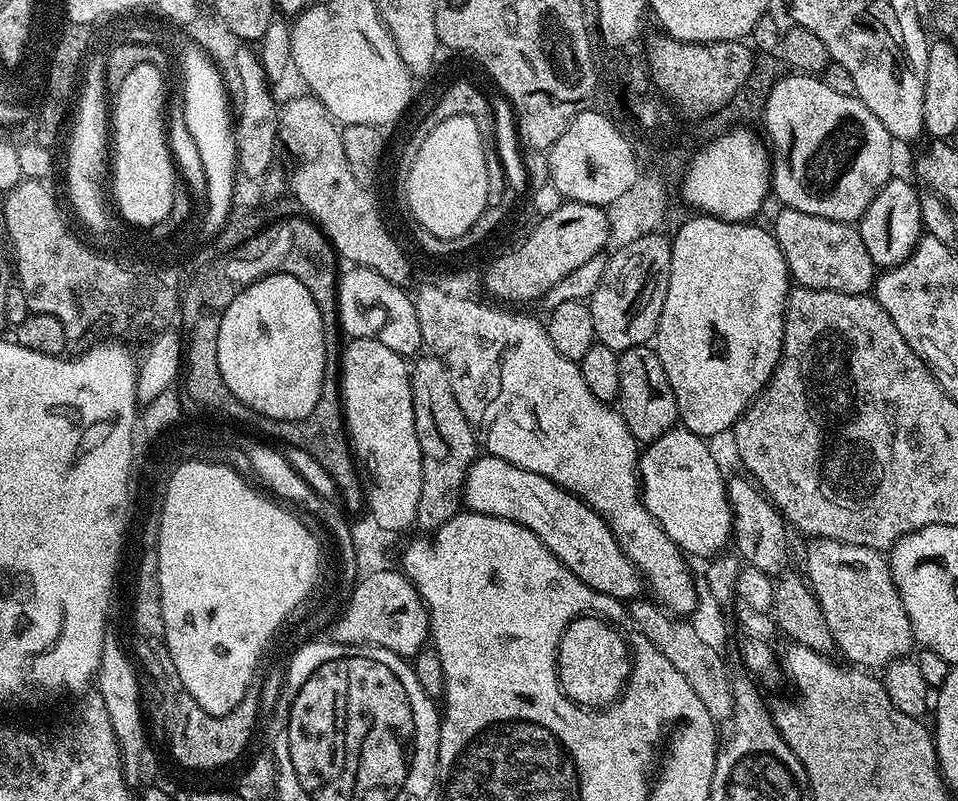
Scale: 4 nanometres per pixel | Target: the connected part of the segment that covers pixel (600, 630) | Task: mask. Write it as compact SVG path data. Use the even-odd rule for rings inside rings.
M594 615L572 620L556 648L556 678L568 699L589 710L603 710L616 703L632 673L633 653L627 639L620 637L621 629Z

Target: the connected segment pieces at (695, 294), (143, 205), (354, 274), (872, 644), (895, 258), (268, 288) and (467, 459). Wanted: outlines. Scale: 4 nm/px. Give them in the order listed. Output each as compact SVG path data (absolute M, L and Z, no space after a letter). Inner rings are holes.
M693 215L693 220L688 220L676 236L671 237L672 257L670 258L670 282L666 290L666 302L662 302L662 314L658 318L656 335L654 337L654 349L661 359L662 367L669 379L674 398L677 400L677 414L679 423L696 436L713 438L729 431L739 420L749 404L755 400L756 395L768 385L768 379L774 374L774 370L780 361L780 347L784 345L784 307L788 301L790 291L790 277L786 258L782 250L776 245L771 231L767 227L759 228L756 222L729 222L719 220L717 216Z
M144 65L132 71L132 77L124 80L121 89L114 95L110 108L110 136L116 140L116 161L111 161L112 192L116 195L119 215L133 225L144 226L149 222L167 219L172 204L178 197L178 181L172 177L172 168L168 168L168 152L164 152L164 136L160 136L160 79L164 72L152 65Z
M359 266L347 270L349 272L345 276L343 273L338 280L341 329L352 338L382 342L382 346L390 346L390 350L399 356L415 357L421 351L424 339L413 297L394 282L386 282L386 278L374 270Z
M813 539L804 556L806 579L812 586L812 593L822 606L822 614L826 614L826 626L830 626L830 634L834 638L838 652L849 665L859 666L865 670L880 670L892 663L902 660L914 648L910 618L906 614L906 606L902 606L902 598L894 586L892 565L884 560L879 551L866 546L854 546L837 540Z
M899 178L888 180L886 186L878 190L874 202L870 202L870 206L860 217L858 227L862 242L866 242L866 251L870 253L877 269L893 268L906 262L922 235L920 197L917 189L912 189L906 181Z
M274 272L272 275L263 276L246 288L236 293L235 298L226 305L220 313L221 325L218 329L218 370L222 370L222 378L228 389L244 403L245 407L251 410L257 417L282 420L301 420L306 418L318 406L318 398L322 394L324 367L326 366L326 346L324 345L324 327L322 326L322 314L318 314L318 306L312 292L298 282L298 278L287 276L284 272Z
M420 354L410 368L414 430L422 450L422 494L418 498L415 527L421 533L437 532L462 508L464 475L478 455L478 441L466 414L452 393L452 379L439 356ZM416 363L416 364L415 364Z

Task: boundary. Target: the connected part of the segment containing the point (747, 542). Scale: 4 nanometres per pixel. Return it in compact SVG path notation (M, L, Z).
M747 475L727 477L728 501L732 511L732 540L739 559L747 567L762 570L768 576L779 577L788 564L788 532L786 523L780 511L772 505L772 501L764 495L756 482Z

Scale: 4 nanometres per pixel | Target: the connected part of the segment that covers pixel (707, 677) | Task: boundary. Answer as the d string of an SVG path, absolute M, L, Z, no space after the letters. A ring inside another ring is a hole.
M637 598L629 603L628 614L629 621L639 635L646 637L646 639L656 648L658 651L666 656L674 668L678 670L686 682L690 683L690 686L694 689L694 694L698 696L702 701L702 706L706 707L707 713L710 714L713 721L717 724L727 723L731 721L734 710L734 693L732 690L732 680L730 675L728 676L728 670L724 662L723 653L713 650L707 643L704 643L695 633L691 621L674 617L670 615L663 607L656 604L651 599L644 600L645 598Z

